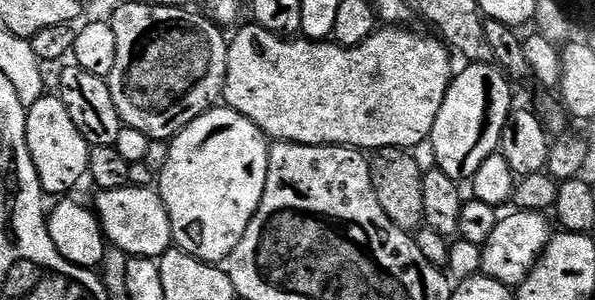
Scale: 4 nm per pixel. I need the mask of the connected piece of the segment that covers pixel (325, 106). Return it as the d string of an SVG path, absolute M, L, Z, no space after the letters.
M256 24L242 25L234 38L229 42L229 55L227 56L227 76L223 102L228 109L239 112L247 120L251 120L265 134L266 139L279 142L298 142L304 146L354 146L362 152L376 152L383 148L398 146L401 150L412 151L413 146L428 143L429 133L433 131L435 116L439 116L439 108L443 108L443 100L449 91L449 84L455 77L454 59L451 51L444 42L436 37L428 38L425 34L416 34L409 28L379 28L363 44L358 46L338 46L332 40L308 41L290 40L288 37L272 34L267 28Z

